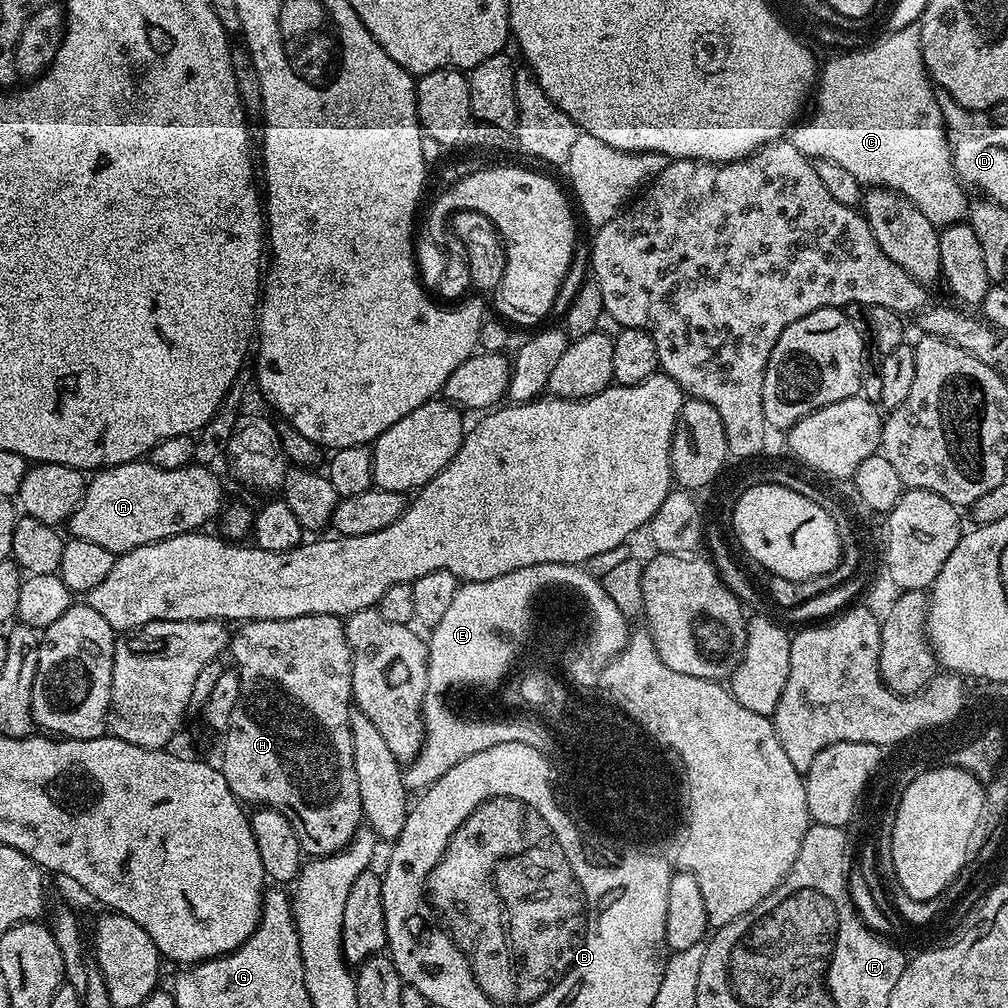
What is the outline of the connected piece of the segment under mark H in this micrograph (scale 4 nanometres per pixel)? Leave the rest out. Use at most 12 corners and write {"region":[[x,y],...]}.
{"region":[[326,614],[230,636],[220,773],[312,858],[364,820],[352,648]]}

